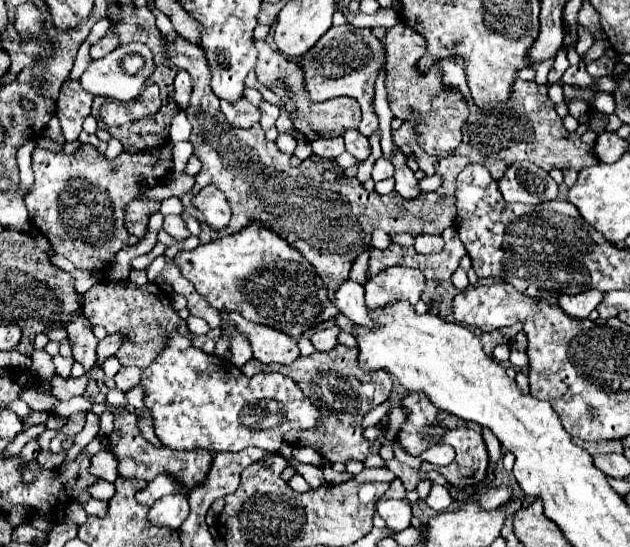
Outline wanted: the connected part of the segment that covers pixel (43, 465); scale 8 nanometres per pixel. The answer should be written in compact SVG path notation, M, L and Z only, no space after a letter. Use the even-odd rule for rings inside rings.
M40 451L36 461L38 461L40 469L58 469L60 463L64 461L64 455L62 453L52 453L52 451Z

